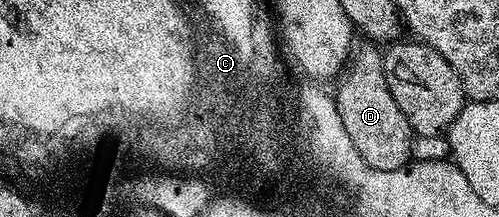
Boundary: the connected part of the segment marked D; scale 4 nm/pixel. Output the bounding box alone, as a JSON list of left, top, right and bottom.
[334,42,416,171]

